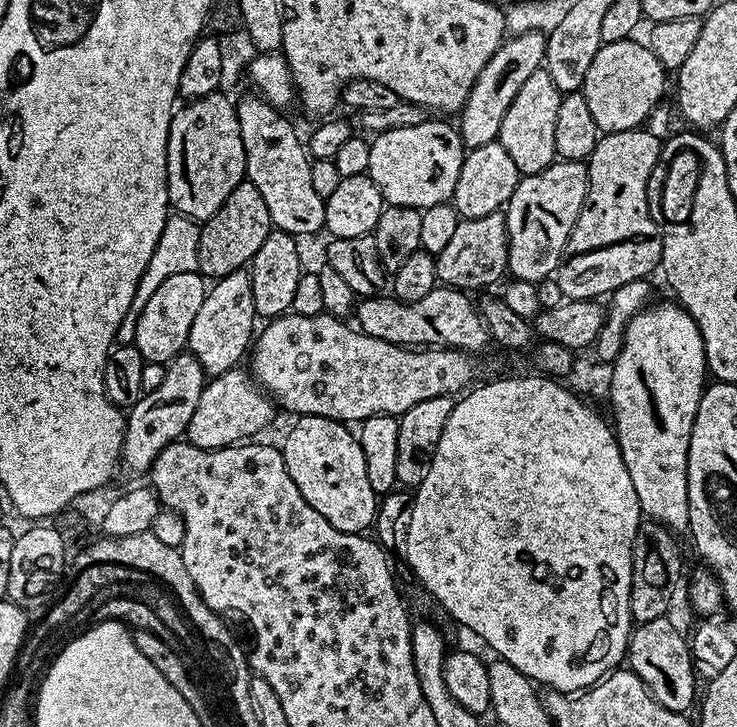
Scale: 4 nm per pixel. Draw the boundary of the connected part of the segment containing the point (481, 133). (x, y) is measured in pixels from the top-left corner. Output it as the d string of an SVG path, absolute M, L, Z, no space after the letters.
M519 32L512 34L501 44L500 49L486 62L482 74L474 82L464 107L458 113L458 131L464 141L465 149L486 146L486 142L497 139L502 130L502 118L506 118L506 110L510 110L510 102L522 90L526 78L534 74L544 63L544 51L548 45L543 32Z

